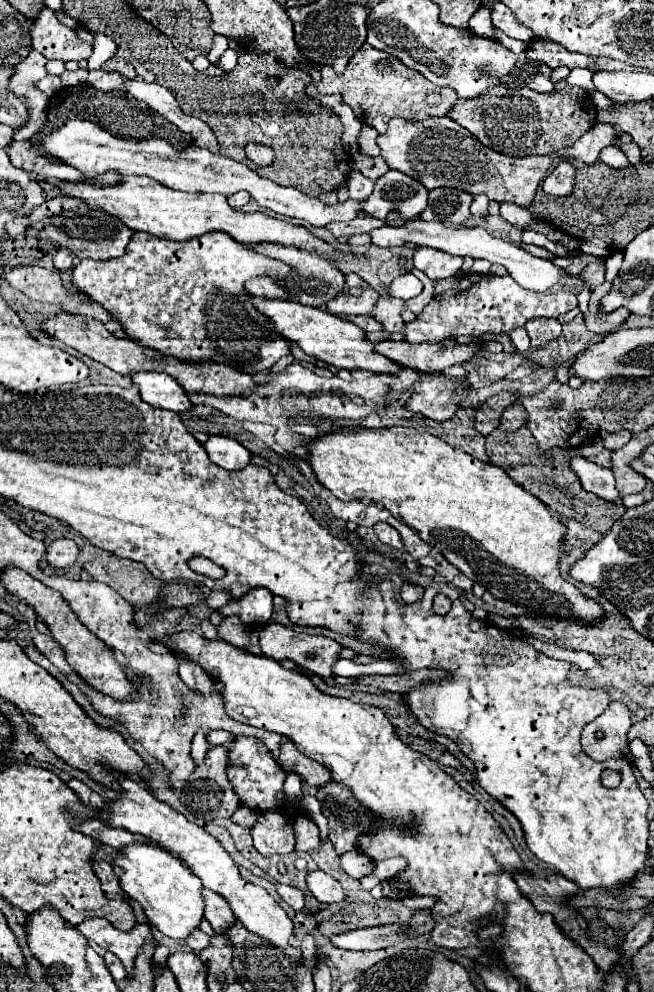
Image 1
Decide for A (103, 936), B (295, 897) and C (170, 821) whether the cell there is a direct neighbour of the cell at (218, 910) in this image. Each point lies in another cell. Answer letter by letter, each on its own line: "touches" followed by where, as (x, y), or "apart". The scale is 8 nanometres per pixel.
A: apart
B: apart
C: touches (225, 900)

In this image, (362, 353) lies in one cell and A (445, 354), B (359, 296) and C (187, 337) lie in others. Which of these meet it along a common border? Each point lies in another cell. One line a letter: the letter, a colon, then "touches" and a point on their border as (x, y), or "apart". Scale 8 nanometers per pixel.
A: touches (387, 357)
B: touches (331, 313)
C: touches (270, 319)

